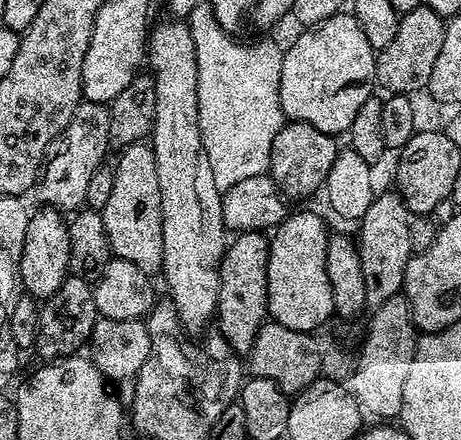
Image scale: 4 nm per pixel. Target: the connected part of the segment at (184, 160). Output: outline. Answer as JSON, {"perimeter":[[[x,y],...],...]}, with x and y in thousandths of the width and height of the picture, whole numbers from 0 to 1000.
{"perimeter":[[[393,48],[330,64],[319,91],[319,152],[336,184],[336,275],[328,332],[345,393],[354,484],[354,593],[347,623],[367,650],[364,677],[403,755],[456,741],[475,675],[475,611],[492,559],[479,473],[482,436],[458,402],[432,302],[423,93]]]}

